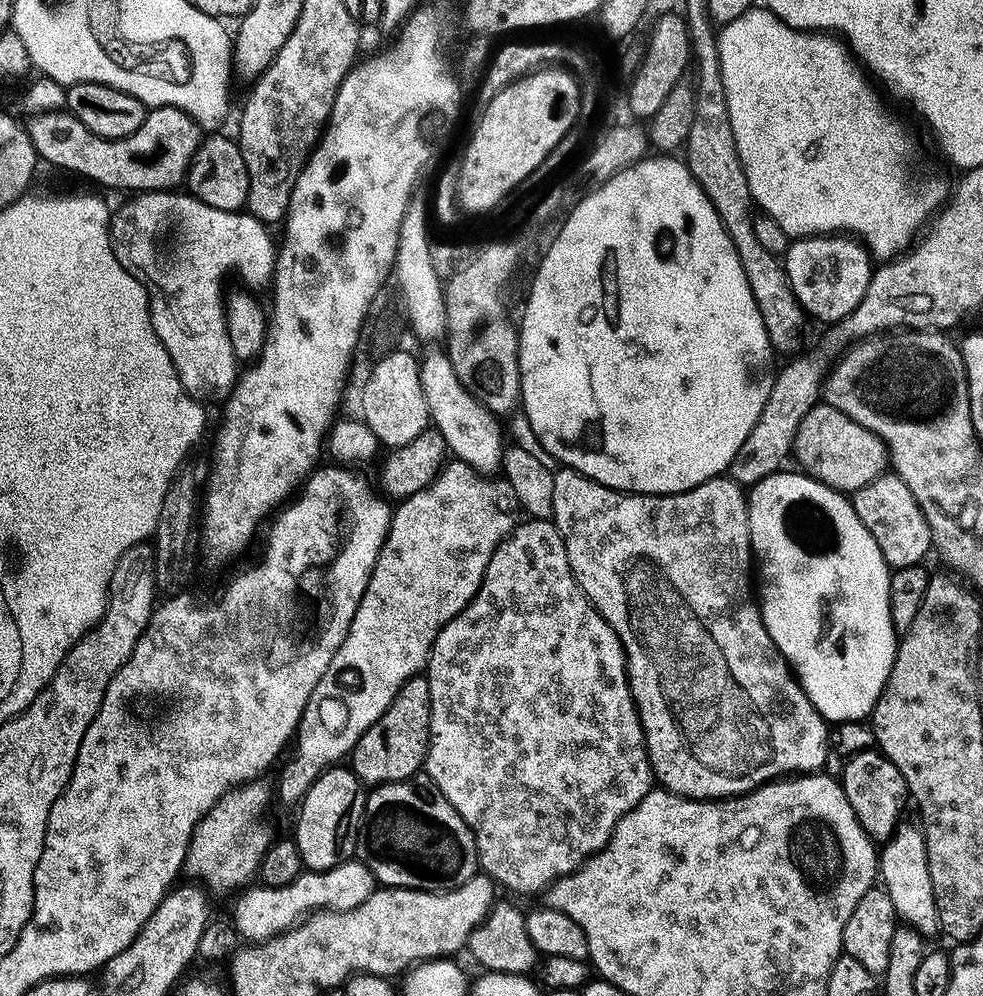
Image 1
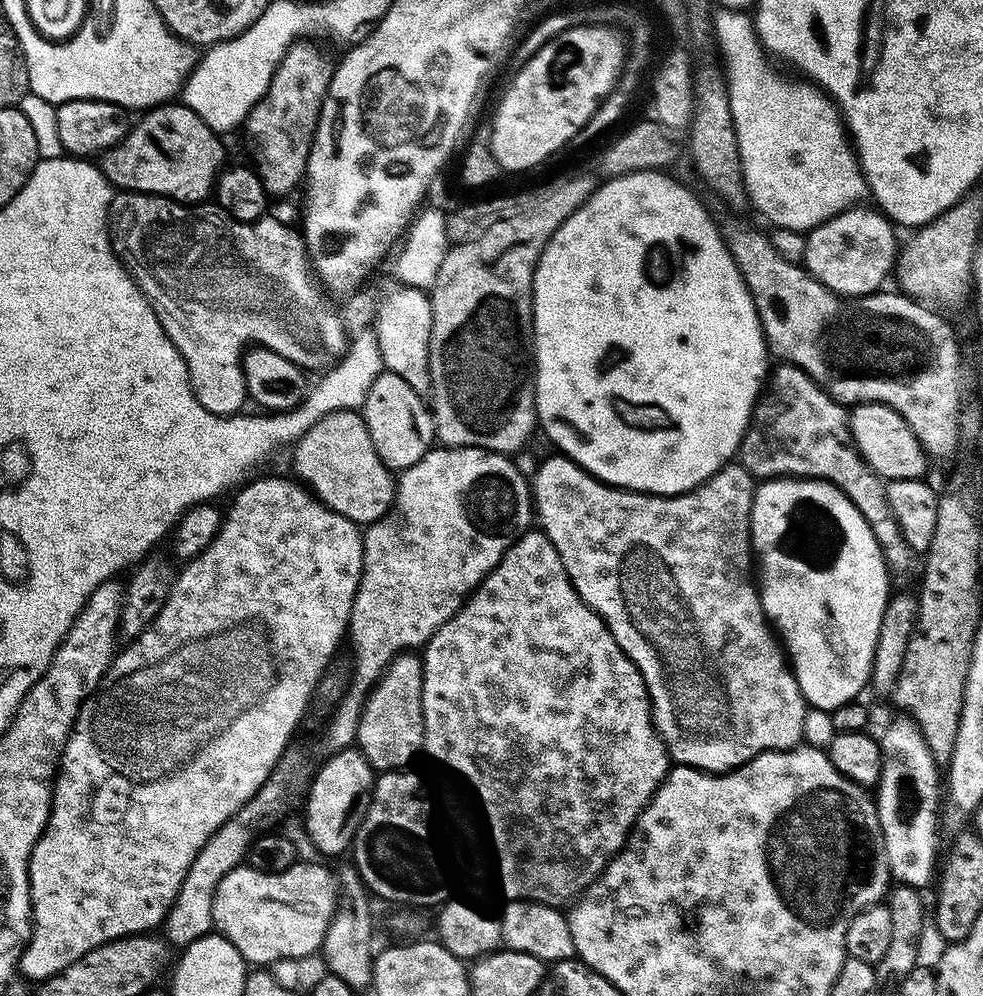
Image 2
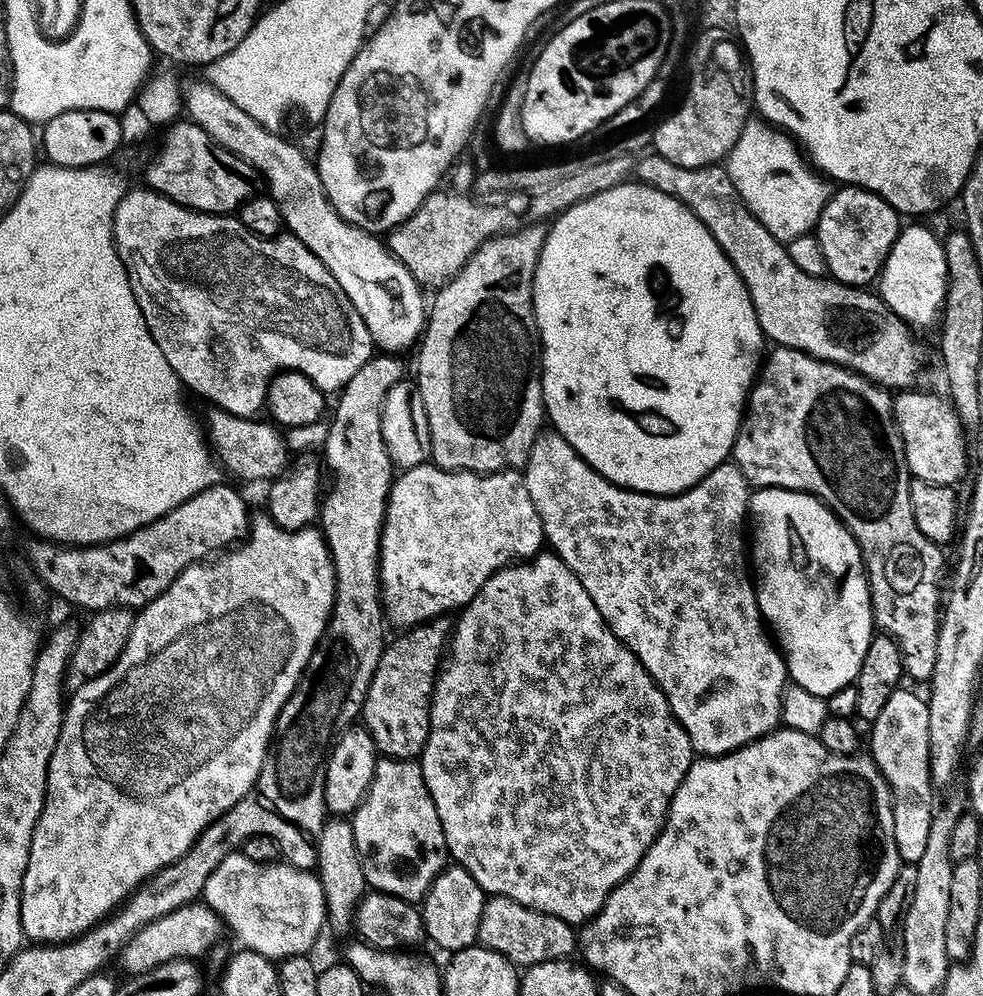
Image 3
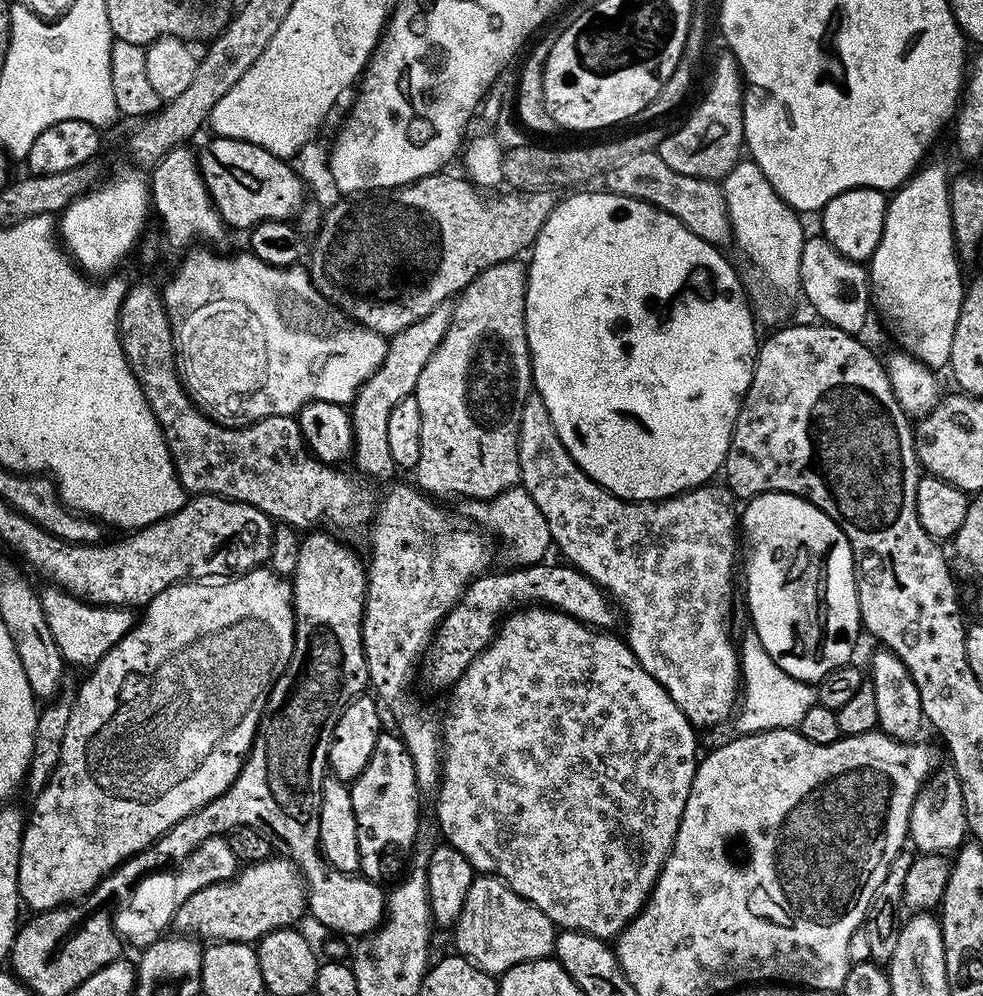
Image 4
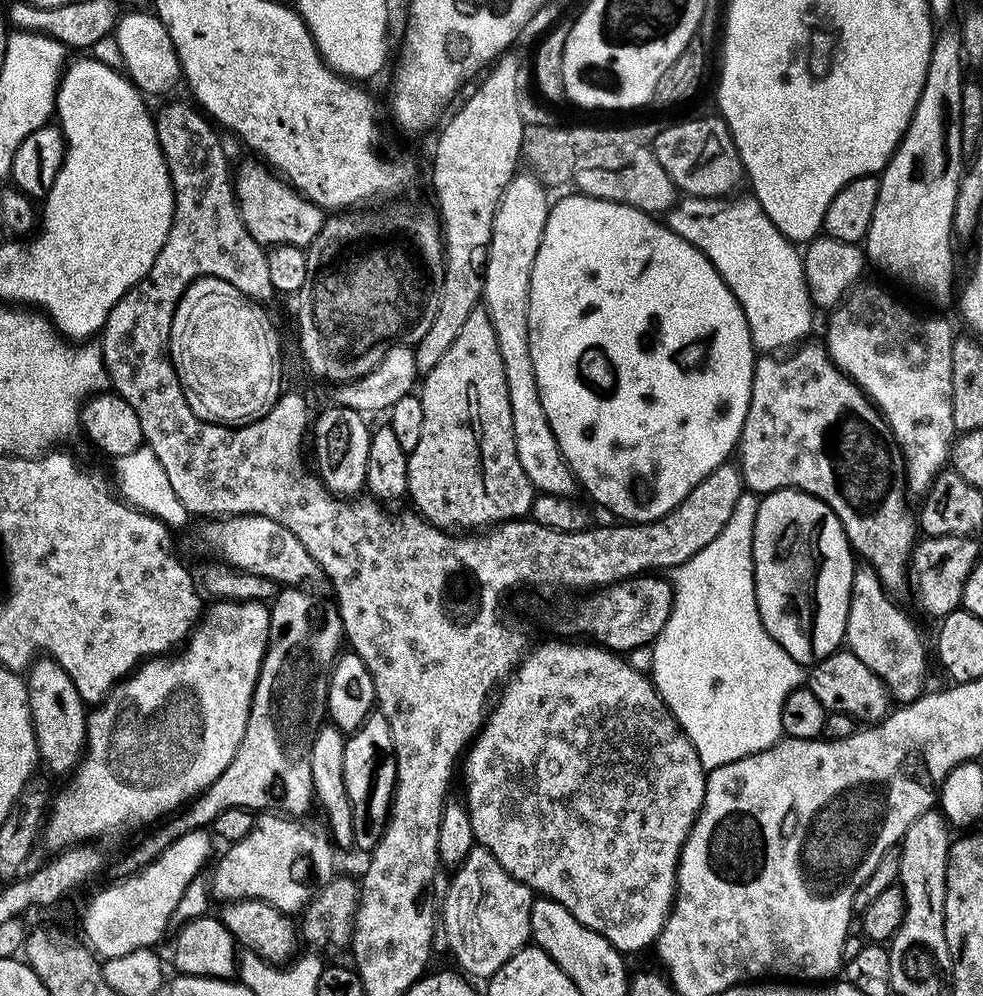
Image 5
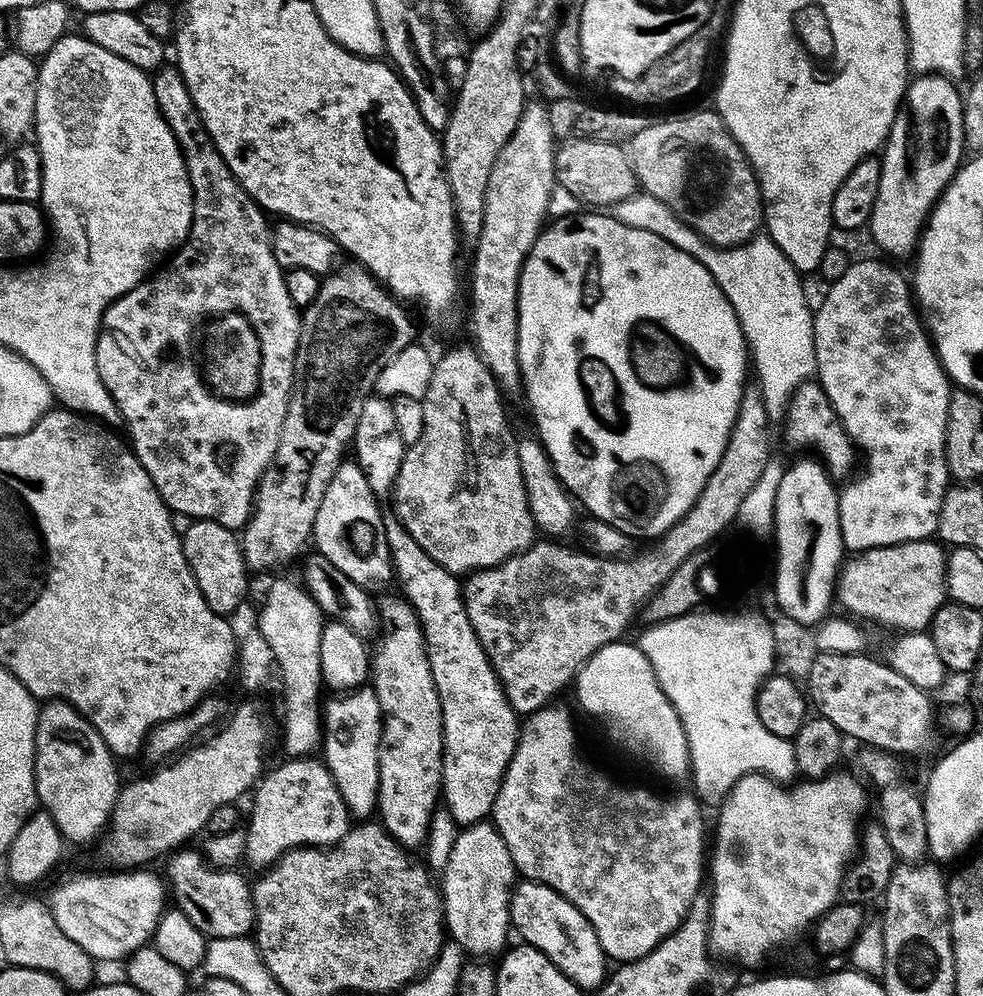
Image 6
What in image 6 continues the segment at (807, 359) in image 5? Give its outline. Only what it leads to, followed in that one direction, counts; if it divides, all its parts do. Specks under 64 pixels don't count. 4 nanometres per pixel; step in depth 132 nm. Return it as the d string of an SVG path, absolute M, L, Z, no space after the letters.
M818 382L800 384L788 404L788 410L782 421L784 427L784 440L793 444L796 448L813 448L815 455L819 457L829 476L833 478L848 478L853 475L852 467L857 467L858 452L844 427L841 426L832 403L826 398L822 386Z

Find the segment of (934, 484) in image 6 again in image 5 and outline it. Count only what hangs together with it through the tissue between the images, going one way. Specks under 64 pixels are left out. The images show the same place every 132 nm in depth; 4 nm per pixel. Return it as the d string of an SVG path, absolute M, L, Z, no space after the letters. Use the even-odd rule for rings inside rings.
M865 282L857 283L856 287L831 309L828 320L828 329L824 332L822 344L827 349L829 357L839 368L841 368L847 376L855 382L861 390L867 395L869 400L875 404L876 409L884 415L884 420L888 424L889 430L892 432L892 437L898 442L900 453L904 456L904 479L906 488L913 497L923 497L924 493L932 484L932 479L939 472L945 471L946 465L950 460L950 445L954 440L954 429L952 427L952 391L950 390L950 361L953 358L953 341L956 337L955 330L952 330L951 324L940 316L924 316L910 310L906 305L896 300L884 288L879 288L876 284L864 284ZM867 566L857 567L852 574L852 597L846 618L847 651L853 652L888 688L893 701L911 704L925 691L924 675L928 672L928 656L924 653L924 640L912 620L895 604L875 572Z

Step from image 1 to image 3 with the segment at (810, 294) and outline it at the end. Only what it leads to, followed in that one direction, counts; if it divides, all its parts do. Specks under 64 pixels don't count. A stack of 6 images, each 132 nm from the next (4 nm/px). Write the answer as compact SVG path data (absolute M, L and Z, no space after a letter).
M840 186L837 189L829 195L814 229L822 254L826 254L827 275L839 284L868 286L884 268L892 244L900 233L902 216L878 194L865 188Z

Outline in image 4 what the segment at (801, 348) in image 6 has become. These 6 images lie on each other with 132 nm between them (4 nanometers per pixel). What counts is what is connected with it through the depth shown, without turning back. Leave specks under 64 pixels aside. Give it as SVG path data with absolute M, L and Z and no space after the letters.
M750 158L741 159L730 170L730 174L724 177L722 181L724 197L726 198L726 210L730 214L732 223L732 239L735 247L740 247L744 251L744 256L760 271L760 276L764 279L764 284L776 296L760 296L754 300L754 316L761 325L772 324L776 326L779 321L788 312L787 298L784 296L797 295L800 292L800 263L802 262L802 246L806 239L804 224L801 213L795 212L794 209L781 198L770 186L766 174Z

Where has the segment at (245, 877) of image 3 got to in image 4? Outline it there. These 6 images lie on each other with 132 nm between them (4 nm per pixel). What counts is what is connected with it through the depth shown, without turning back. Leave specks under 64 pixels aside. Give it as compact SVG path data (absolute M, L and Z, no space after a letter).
M222 836L210 838L199 844L182 866L172 871L153 872L139 880L130 892L132 908L120 908L114 912L116 931L127 943L129 940L136 950L143 950L161 939L163 932L160 931L173 923L178 906L182 906L190 894L211 884L227 882L235 877L237 871L238 857L231 843Z

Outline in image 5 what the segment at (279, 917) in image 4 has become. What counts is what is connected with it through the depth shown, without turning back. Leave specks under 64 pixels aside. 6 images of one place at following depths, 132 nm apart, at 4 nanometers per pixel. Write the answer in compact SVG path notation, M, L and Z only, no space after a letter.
M264 814L238 842L227 845L224 857L210 872L210 892L220 902L264 900L279 912L303 913L318 889L333 879L337 849L323 827L303 824L300 818Z

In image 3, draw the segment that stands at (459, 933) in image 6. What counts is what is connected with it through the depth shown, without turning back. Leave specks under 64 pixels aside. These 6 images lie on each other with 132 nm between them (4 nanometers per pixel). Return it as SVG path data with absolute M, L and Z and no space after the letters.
M505 896L485 899L478 940L483 947L502 954L517 966L567 960L578 948L578 932L573 925L562 922L562 918L522 906Z

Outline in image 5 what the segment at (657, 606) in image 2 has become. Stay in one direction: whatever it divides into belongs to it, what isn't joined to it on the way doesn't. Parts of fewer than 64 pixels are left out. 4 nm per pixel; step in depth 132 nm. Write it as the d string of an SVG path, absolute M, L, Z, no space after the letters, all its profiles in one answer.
M517 174L506 186L494 214L488 261L484 263L482 307L490 318L490 326L494 326L498 354L502 354L506 394L510 394L510 418L514 418L514 446L518 450L518 462L522 462L522 470L526 470L526 478L530 478L537 493L568 498L573 495L572 491L577 491L578 481L550 430L546 410L542 410L542 398L534 378L534 362L530 358L530 278L548 221L550 199L547 194L545 185L531 174Z

